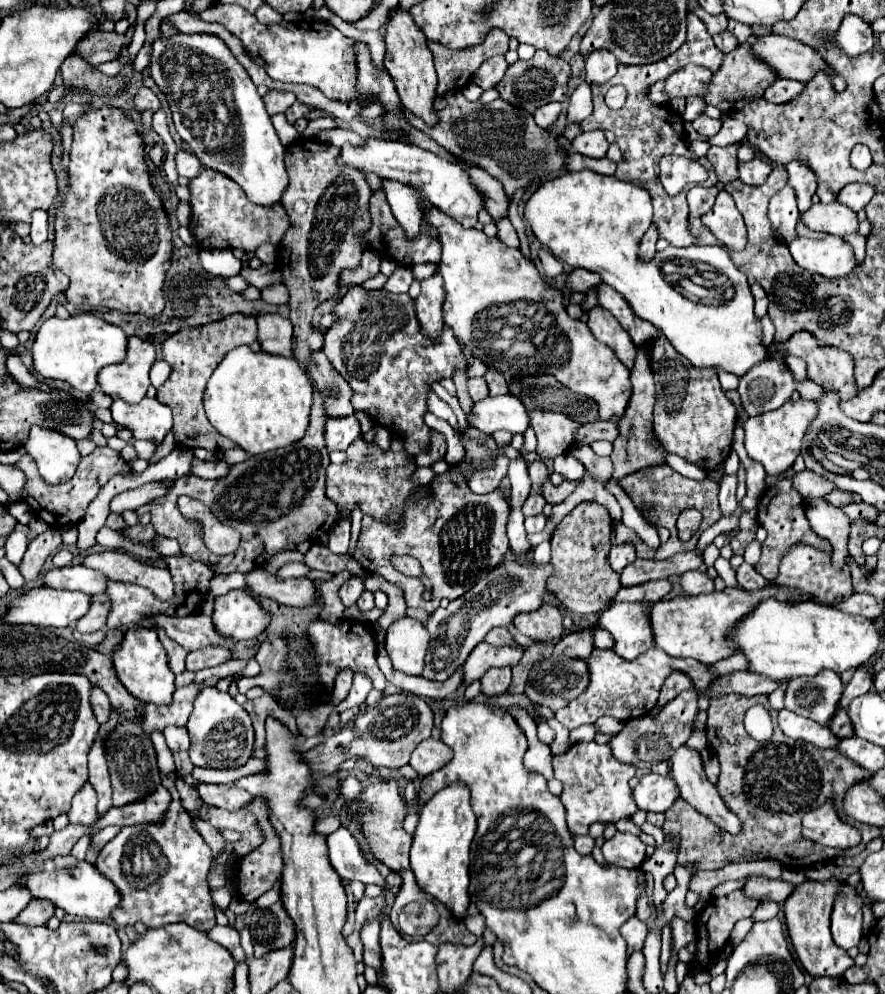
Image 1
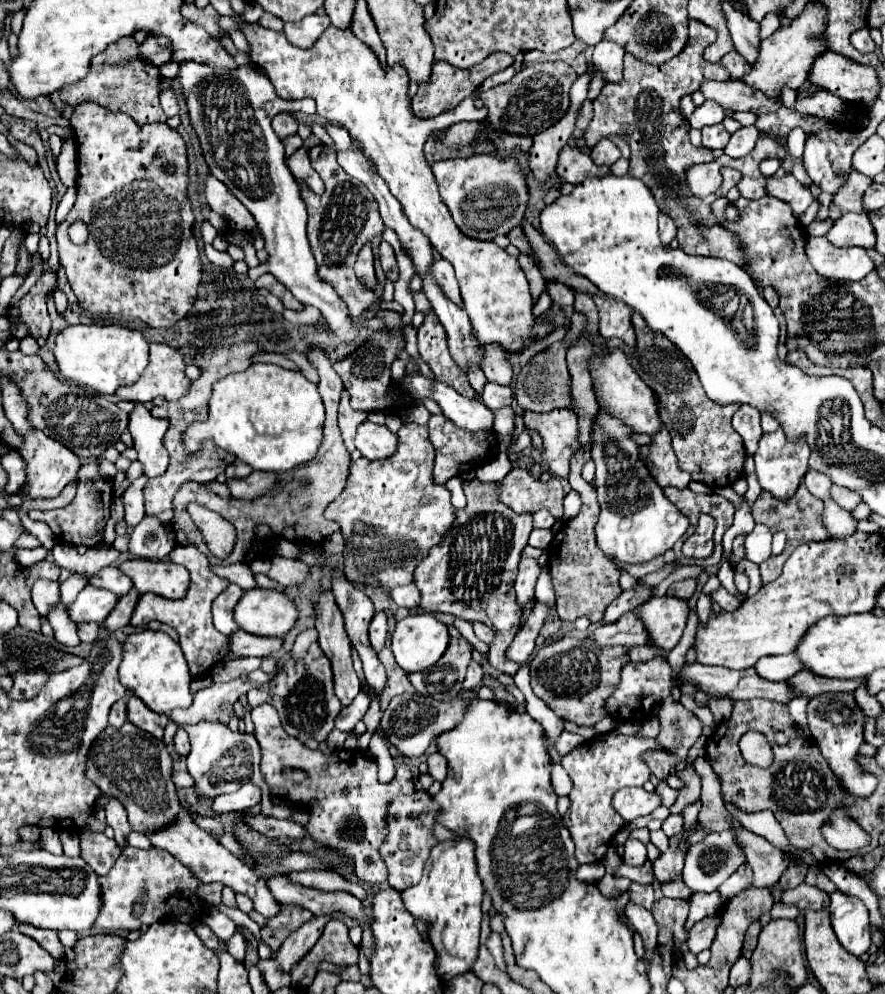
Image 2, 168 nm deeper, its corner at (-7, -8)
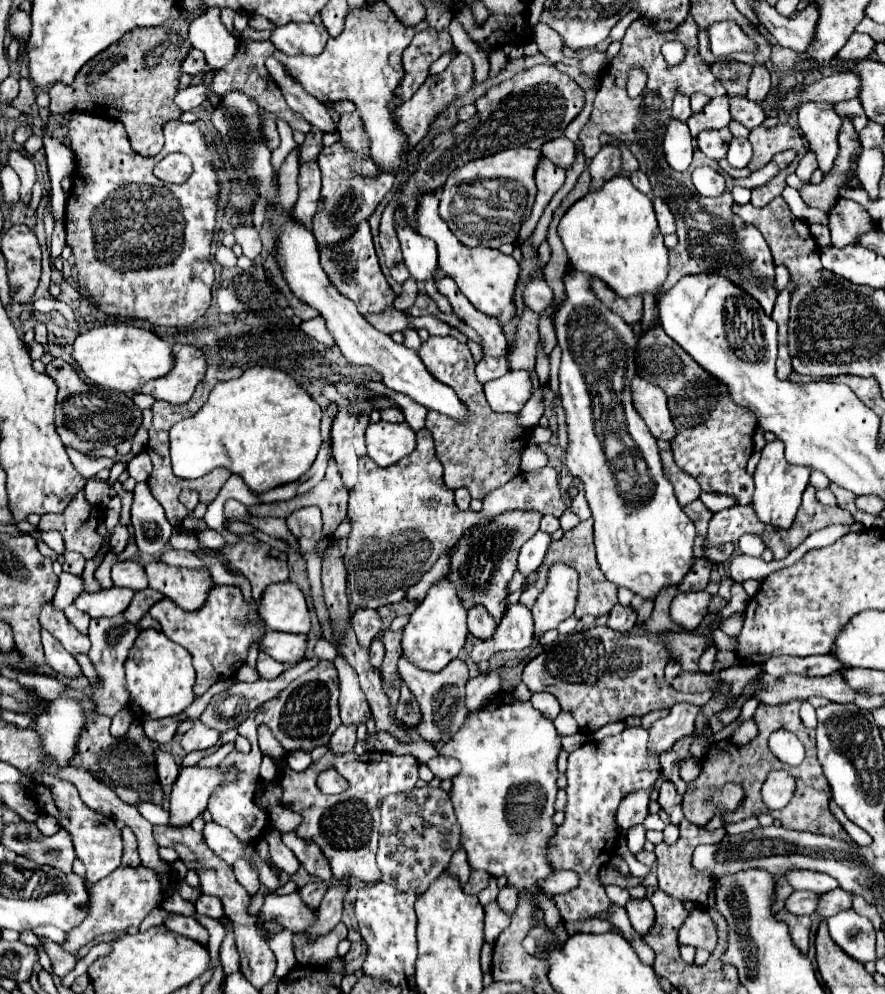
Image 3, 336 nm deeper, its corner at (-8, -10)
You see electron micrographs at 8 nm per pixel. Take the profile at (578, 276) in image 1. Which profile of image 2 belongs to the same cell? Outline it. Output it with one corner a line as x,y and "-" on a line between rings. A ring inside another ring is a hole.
547,284
547,294
559,306
571,306
575,302
571,288
567,288
565,284

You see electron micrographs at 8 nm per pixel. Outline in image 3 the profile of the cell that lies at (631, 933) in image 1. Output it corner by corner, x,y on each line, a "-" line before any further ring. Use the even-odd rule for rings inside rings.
630,898
628,904
626,904
626,912
628,912
630,922
632,922
636,932
646,936
652,930
656,914
654,914
654,908
652,908
650,900
632,900

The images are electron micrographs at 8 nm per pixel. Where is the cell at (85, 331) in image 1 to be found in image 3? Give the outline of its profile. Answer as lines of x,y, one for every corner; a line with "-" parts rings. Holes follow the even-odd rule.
126,324
98,326
80,332
72,344
72,358
92,384
116,392
134,392
148,380
168,374
174,364
172,346
168,342
150,330

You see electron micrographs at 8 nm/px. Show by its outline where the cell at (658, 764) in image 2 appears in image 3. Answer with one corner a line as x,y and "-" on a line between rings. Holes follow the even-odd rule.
664,780
662,782
658,802
670,814
670,822
672,824
680,824
684,820
684,814
682,814
682,798
684,796
676,792
676,786
670,780

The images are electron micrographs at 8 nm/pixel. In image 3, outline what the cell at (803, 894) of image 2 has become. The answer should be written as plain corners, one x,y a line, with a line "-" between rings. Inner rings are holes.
836,888
832,892
824,892
818,896
818,904
816,904
816,912
824,918
838,914
840,910
846,910
852,906
852,896
850,892

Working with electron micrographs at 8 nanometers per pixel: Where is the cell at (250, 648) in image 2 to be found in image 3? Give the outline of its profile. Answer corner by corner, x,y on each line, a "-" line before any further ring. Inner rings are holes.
268,630
260,638
260,652
266,652
278,662
288,666
296,664
306,650
306,636
304,634
288,634
288,632
272,632

